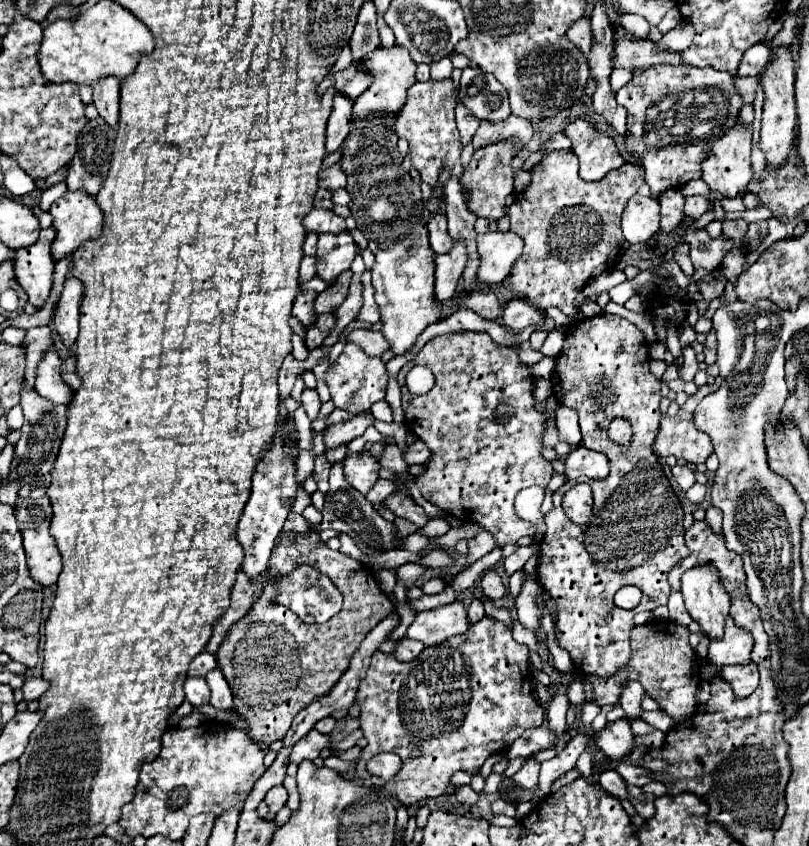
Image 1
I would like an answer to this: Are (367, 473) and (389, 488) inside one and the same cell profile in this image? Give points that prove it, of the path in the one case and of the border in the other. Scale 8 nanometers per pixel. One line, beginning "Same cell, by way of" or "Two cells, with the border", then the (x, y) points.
Two cells, with the border (366, 496), (367, 493), (369, 493), (369, 491), (373, 488), (373, 485), (377, 482), (377, 479), (380, 478)

